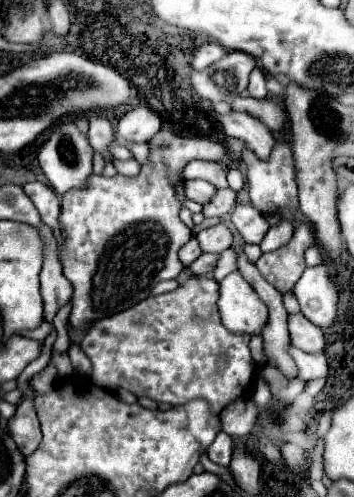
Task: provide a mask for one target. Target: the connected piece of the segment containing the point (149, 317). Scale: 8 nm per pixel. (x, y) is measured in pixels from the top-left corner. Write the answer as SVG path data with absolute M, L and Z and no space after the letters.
M192 275L186 283L178 285L174 291L148 297L138 305L98 319L82 339L82 351L92 359L92 379L98 385L108 389L120 387L136 397L148 397L158 403L184 405L192 399L204 399L210 403L210 411L220 415L220 411L238 397L246 397L246 391L252 389L252 379L256 375L256 363L250 355L248 335L234 335L222 327L218 315L218 283L206 275Z

